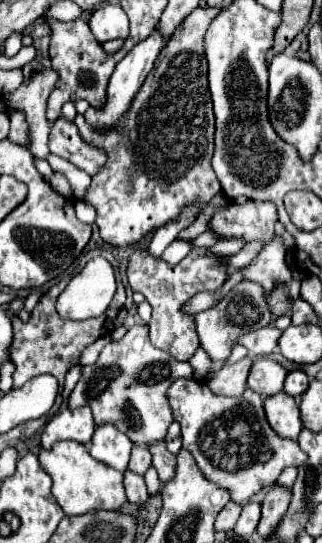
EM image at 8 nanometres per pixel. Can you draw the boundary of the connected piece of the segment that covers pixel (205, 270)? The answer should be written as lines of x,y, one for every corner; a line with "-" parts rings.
137,248
127,266
127,280
133,292
141,292
145,300
153,308
153,316
149,322
149,336
151,344
159,350
169,352
177,360
189,360
197,348
201,346
199,336
195,332
195,316
185,314
183,306
199,292
217,292
227,282
227,264
225,256
215,256
209,252
209,248
193,248
183,262
171,266
163,258
153,258
147,250

